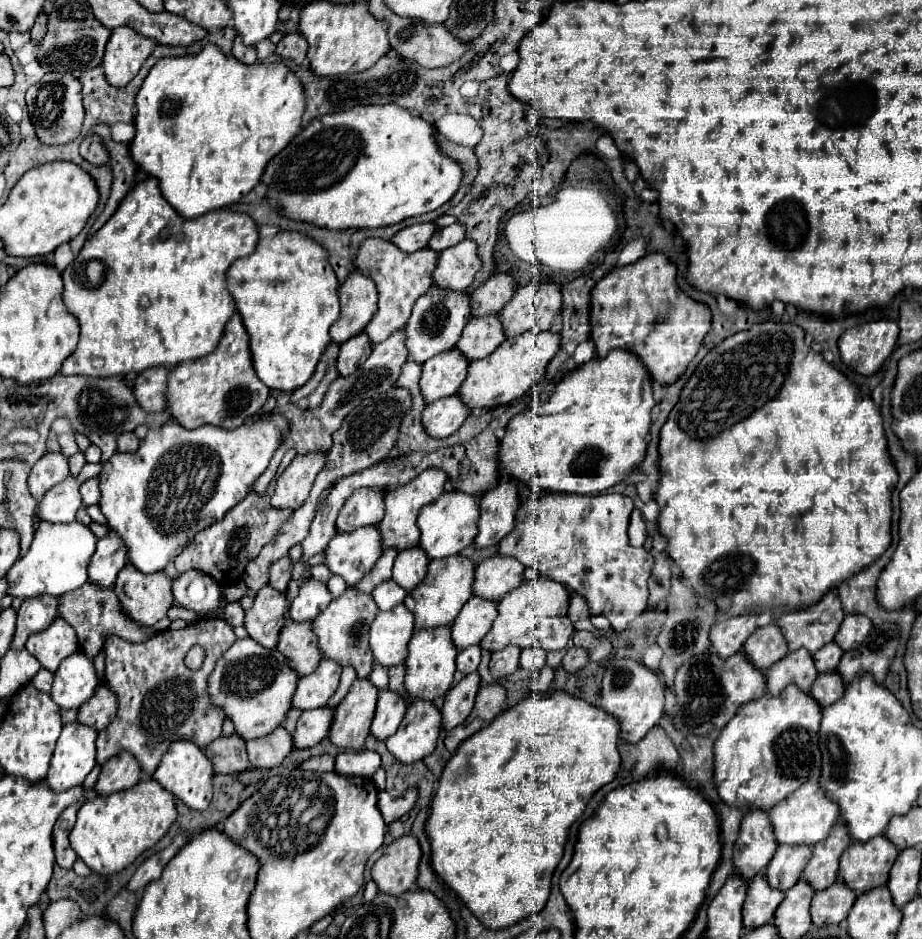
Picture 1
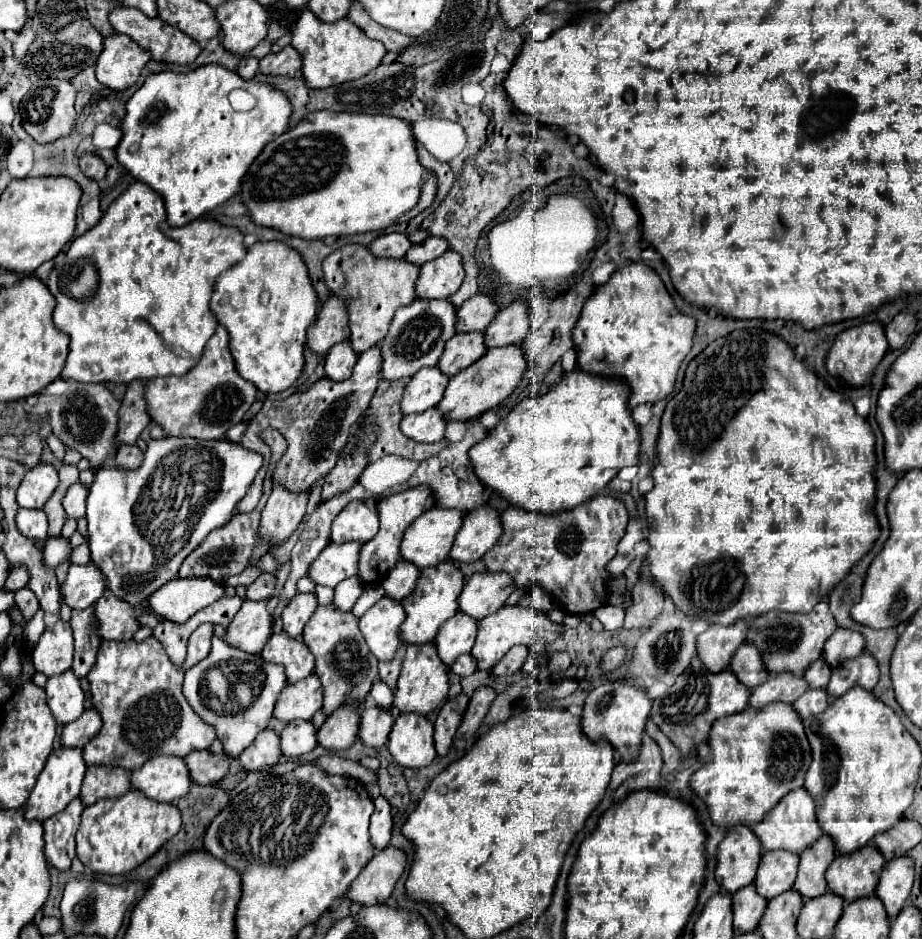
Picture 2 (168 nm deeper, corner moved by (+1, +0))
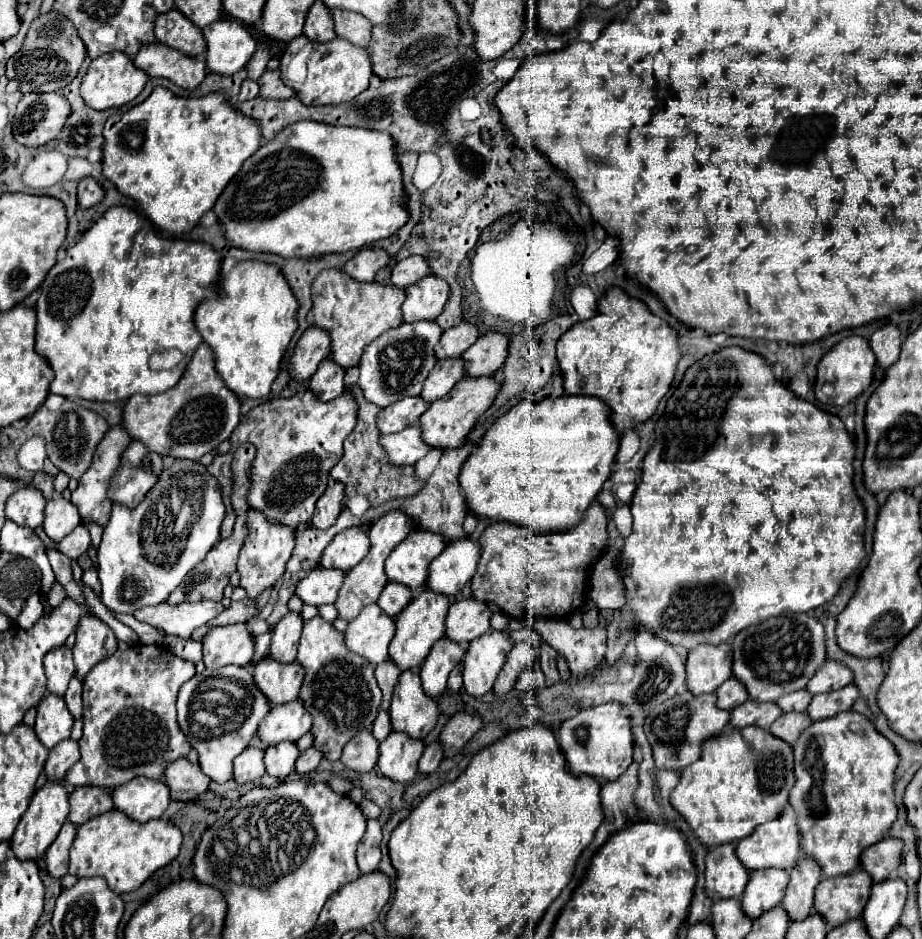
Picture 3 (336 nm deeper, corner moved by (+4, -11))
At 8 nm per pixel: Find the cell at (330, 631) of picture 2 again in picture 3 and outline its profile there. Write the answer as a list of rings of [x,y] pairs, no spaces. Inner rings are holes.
[[[321,616],[305,622],[297,660],[307,670],[299,698],[313,714],[311,732],[315,734],[315,748],[323,750],[325,758],[337,760],[341,748],[359,730],[371,728],[381,706],[381,690],[373,676],[373,668],[365,668],[367,662],[345,646],[343,632],[335,630],[335,626]]]

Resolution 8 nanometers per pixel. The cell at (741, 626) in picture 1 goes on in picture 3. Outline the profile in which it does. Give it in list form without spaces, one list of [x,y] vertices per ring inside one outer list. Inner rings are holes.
[[[697,644],[687,656],[687,686],[699,694],[715,692],[731,676],[731,644]]]

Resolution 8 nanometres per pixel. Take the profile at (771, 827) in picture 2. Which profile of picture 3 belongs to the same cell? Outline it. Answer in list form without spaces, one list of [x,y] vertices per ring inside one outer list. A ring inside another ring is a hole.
[[[787,806],[775,820],[755,828],[755,832],[751,836],[747,836],[747,840],[739,840],[735,850],[737,850],[737,856],[743,862],[743,866],[749,868],[749,870],[759,870],[759,868],[791,870],[797,864],[799,856],[801,856],[801,852],[799,852],[799,828],[797,828],[795,810],[791,806]]]

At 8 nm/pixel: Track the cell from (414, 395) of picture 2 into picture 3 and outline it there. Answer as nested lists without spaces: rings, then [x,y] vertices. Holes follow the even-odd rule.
[[[409,396],[397,400],[377,416],[377,428],[381,430],[381,434],[401,432],[409,424],[417,424],[421,414],[427,410],[427,406],[429,402],[425,402],[421,396]]]

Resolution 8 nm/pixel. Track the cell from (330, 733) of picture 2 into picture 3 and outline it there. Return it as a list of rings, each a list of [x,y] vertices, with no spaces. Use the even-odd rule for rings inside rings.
[[[311,746],[311,748],[307,748],[305,752],[299,754],[299,758],[297,758],[297,762],[295,762],[295,770],[297,770],[299,774],[311,772],[311,770],[315,770],[315,768],[319,766],[319,762],[321,762],[323,758],[325,758],[323,752],[321,752],[319,748]]]

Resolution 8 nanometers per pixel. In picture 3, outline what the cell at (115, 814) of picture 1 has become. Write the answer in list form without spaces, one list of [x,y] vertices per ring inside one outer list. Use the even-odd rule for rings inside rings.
[[[117,810],[93,816],[87,824],[77,828],[75,842],[69,850],[71,862],[69,872],[77,874],[79,878],[95,878],[101,876],[107,880],[109,888],[117,894],[137,890],[155,870],[169,864],[177,858],[179,848],[183,842],[183,834],[171,822],[161,818],[151,820],[147,824],[139,824],[135,820],[127,820]]]

